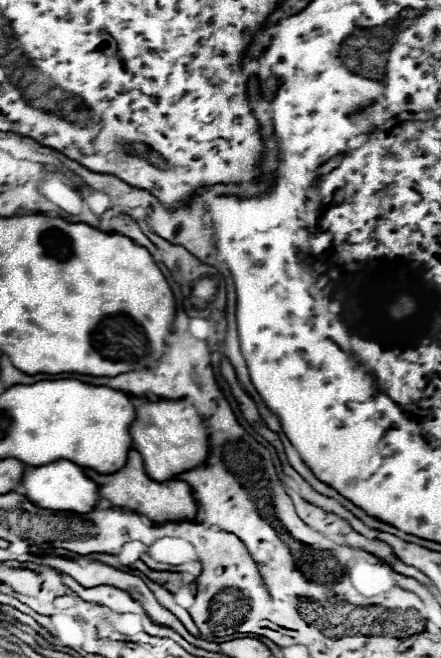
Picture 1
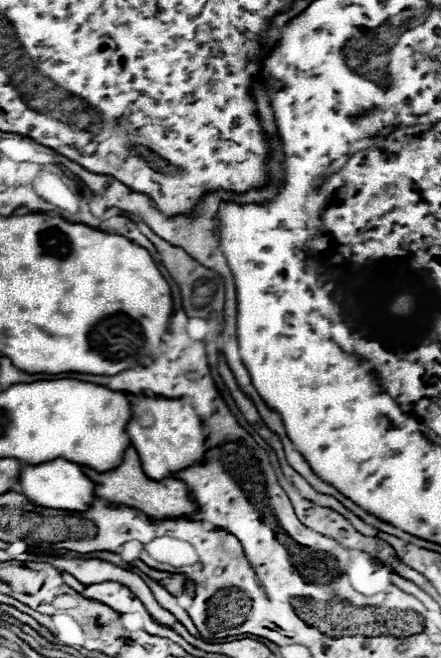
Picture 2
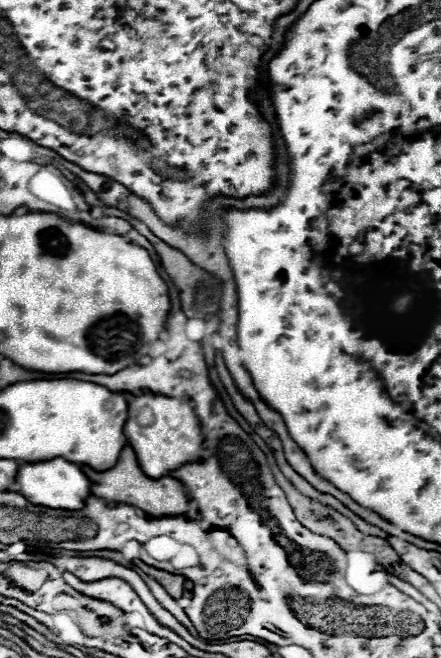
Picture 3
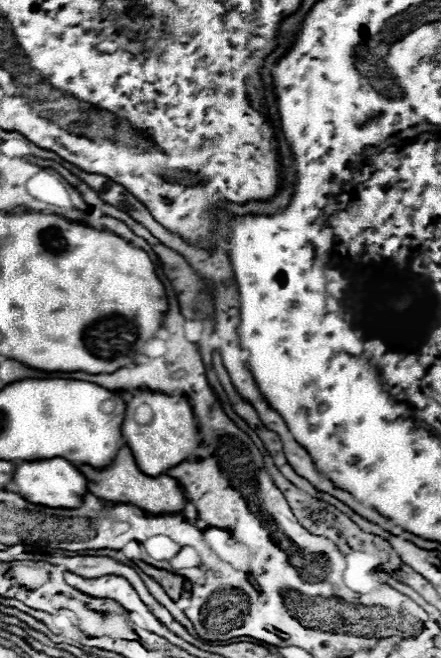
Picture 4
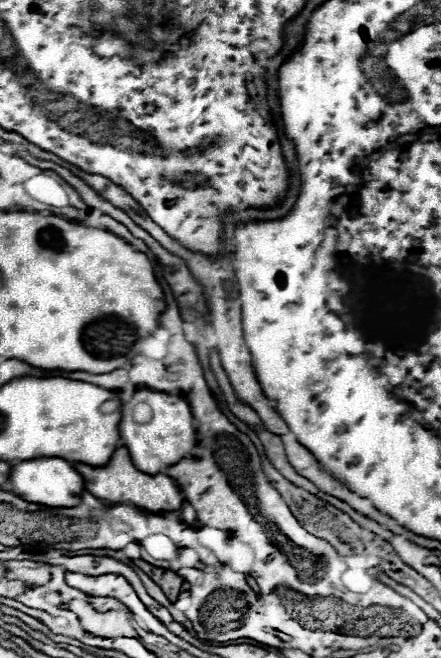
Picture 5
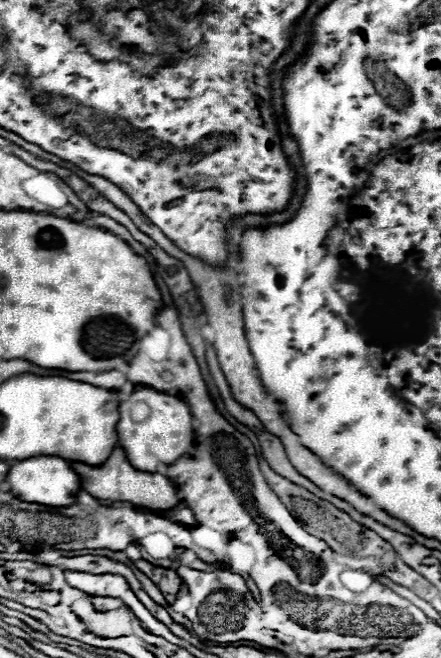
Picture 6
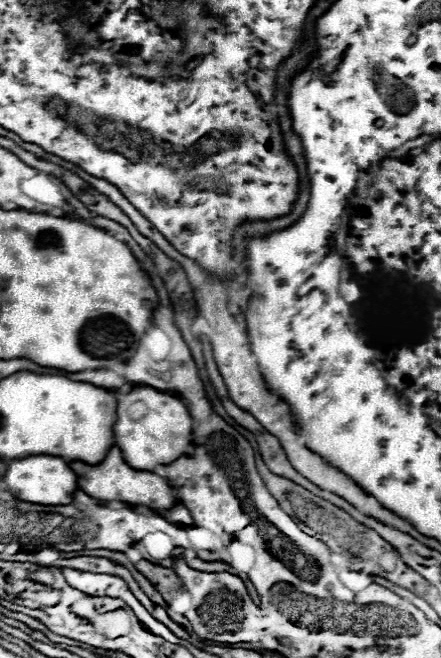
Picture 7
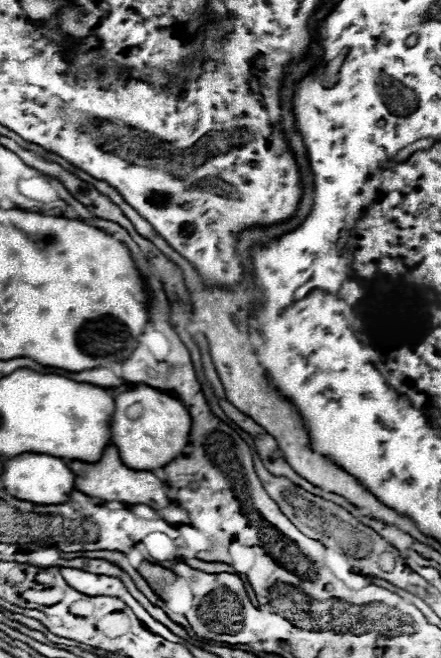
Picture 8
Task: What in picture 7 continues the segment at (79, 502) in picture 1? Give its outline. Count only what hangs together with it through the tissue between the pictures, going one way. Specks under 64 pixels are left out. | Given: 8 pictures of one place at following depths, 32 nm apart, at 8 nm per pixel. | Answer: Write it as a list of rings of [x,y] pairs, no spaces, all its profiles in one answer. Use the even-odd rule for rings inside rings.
[[[28,456],[28,458],[14,458],[8,464],[8,470],[4,474],[4,482],[8,484],[8,492],[24,502],[32,504],[44,504],[44,506],[56,506],[56,504],[70,504],[72,494],[78,490],[76,474],[68,464],[58,456]]]

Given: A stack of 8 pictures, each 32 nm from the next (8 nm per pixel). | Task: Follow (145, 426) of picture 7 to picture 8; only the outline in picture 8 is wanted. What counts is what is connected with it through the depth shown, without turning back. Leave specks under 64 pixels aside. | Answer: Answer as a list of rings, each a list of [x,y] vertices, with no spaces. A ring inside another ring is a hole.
[[[140,384],[132,386],[128,392],[116,398],[116,412],[110,424],[112,444],[118,448],[122,462],[134,470],[156,470],[172,462],[174,458],[182,456],[184,448],[188,446],[190,428],[192,428],[192,418],[180,400],[156,388],[140,386]],[[136,402],[144,406],[144,412],[140,418],[132,420],[128,418],[128,408]]]

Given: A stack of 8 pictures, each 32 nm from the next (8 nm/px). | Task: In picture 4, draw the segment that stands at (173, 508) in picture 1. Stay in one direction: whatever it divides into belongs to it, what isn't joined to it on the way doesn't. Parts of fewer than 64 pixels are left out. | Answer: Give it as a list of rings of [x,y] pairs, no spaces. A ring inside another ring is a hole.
[[[122,446],[114,464],[110,468],[104,468],[104,470],[96,470],[88,464],[78,464],[78,470],[86,476],[88,480],[88,490],[98,496],[98,498],[104,498],[104,500],[110,500],[110,502],[124,502],[124,504],[134,504],[154,516],[160,516],[160,514],[178,514],[178,512],[184,512],[188,500],[184,496],[184,488],[180,488],[180,484],[176,480],[172,480],[170,476],[146,476],[134,462],[134,456],[132,456],[132,450],[128,446]]]

